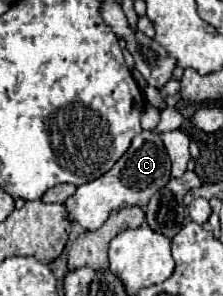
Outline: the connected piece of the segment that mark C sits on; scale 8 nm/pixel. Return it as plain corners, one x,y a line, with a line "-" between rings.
142,131
130,145
130,149
116,161
116,165
86,185
80,185
72,197
66,199
64,207
70,223
82,225
86,231
96,231
112,213
122,207
146,207
150,197
170,181
170,159
166,155
162,139
152,131

